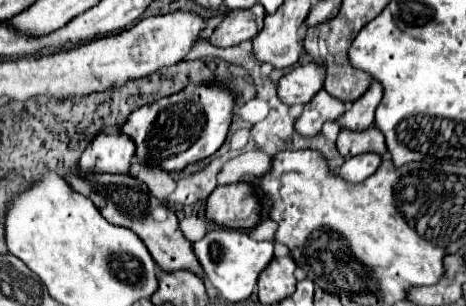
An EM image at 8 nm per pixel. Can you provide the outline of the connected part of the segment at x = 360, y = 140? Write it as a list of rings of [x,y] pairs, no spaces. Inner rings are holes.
[[[375,127],[365,129],[365,131],[341,129],[339,139],[337,139],[337,149],[343,157],[355,157],[361,153],[377,153],[377,155],[387,153],[385,137]]]

